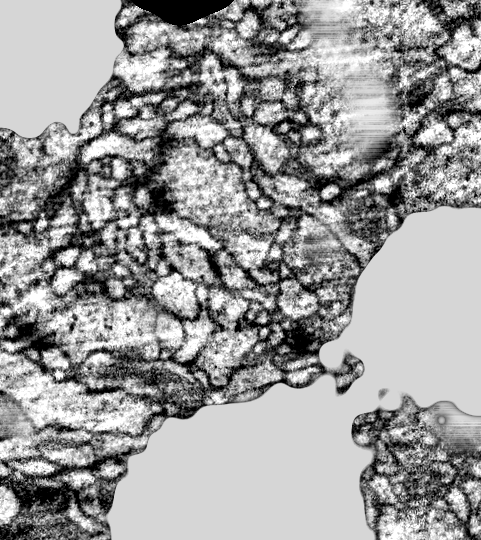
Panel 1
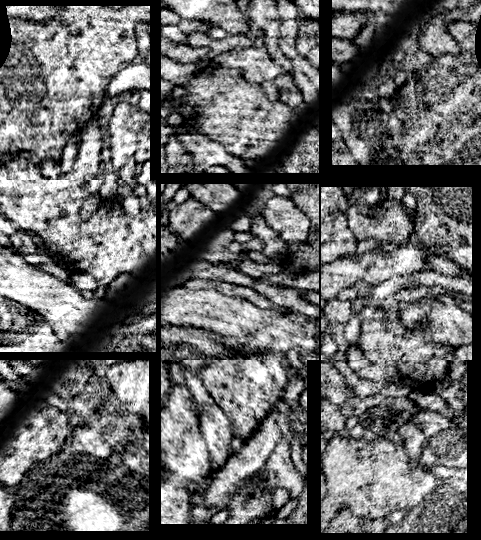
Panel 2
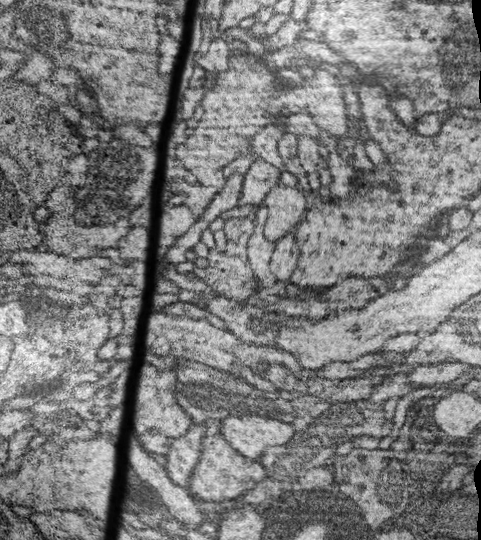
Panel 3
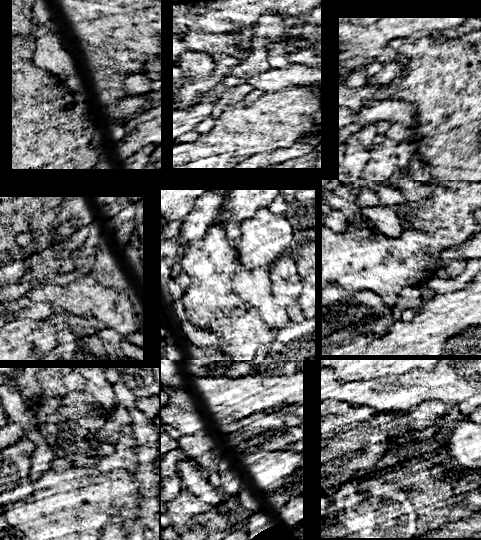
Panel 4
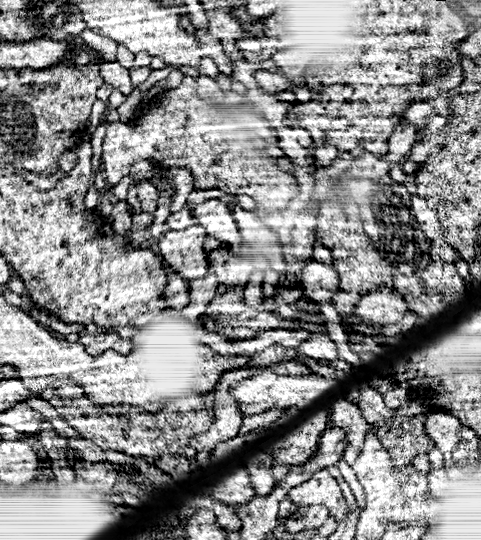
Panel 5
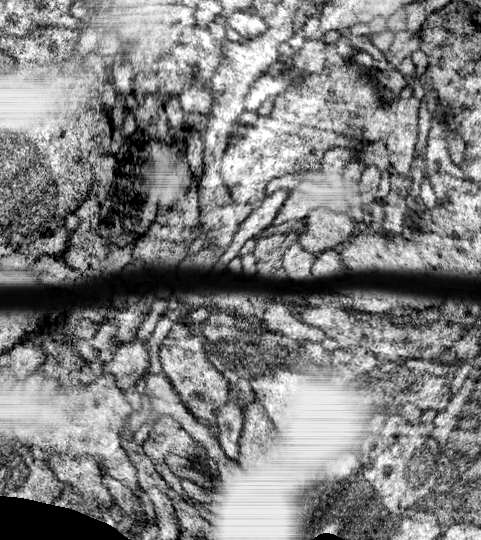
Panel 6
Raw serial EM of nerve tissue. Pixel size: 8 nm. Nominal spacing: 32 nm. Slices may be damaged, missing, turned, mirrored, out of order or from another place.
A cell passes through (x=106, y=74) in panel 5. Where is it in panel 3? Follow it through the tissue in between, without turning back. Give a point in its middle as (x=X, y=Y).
(x=289, y=32)

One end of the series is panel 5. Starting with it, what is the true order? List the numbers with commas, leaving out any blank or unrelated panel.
5, 6, 3, 2, 1, 4

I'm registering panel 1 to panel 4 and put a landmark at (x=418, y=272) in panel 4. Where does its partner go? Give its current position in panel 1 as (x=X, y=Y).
(x=38, y=329)

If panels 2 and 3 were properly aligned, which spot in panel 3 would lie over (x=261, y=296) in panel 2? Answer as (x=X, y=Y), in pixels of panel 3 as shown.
(x=172, y=305)

